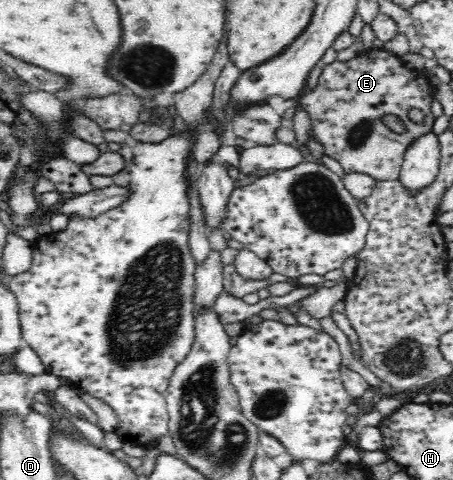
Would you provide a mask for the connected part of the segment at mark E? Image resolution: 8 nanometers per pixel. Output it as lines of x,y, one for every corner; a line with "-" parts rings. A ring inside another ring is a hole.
370,49
363,51
350,59
339,60
326,64
321,71
319,80
313,88
305,86
298,97
298,110
306,113
309,118
309,130
307,140
319,142
325,155
336,160
345,173
359,172
375,178
378,182
388,179
398,179
404,160
405,150
414,138
425,131
432,130
436,120
433,115
431,102
434,99
435,88
426,76
424,70
413,70
403,65
400,57
382,49
-
409,110
421,110
423,122
413,122
409,118
-
385,116
397,116
406,129
404,133
393,132
383,118

